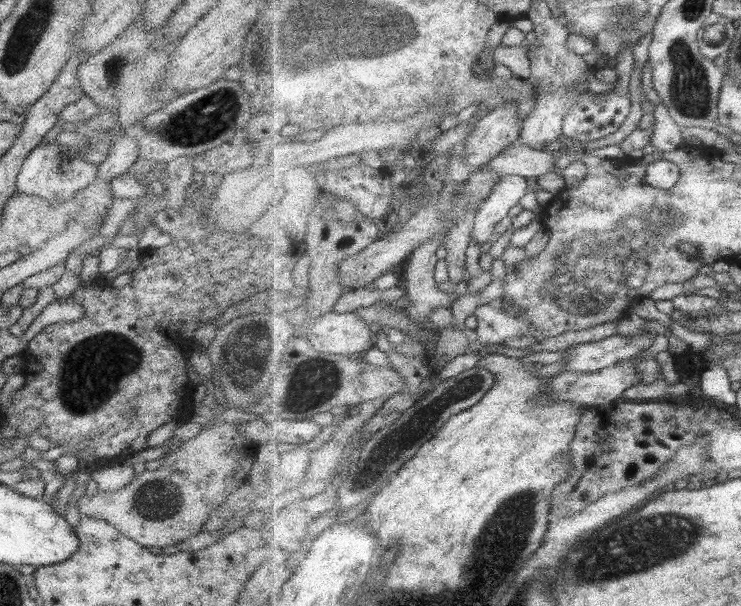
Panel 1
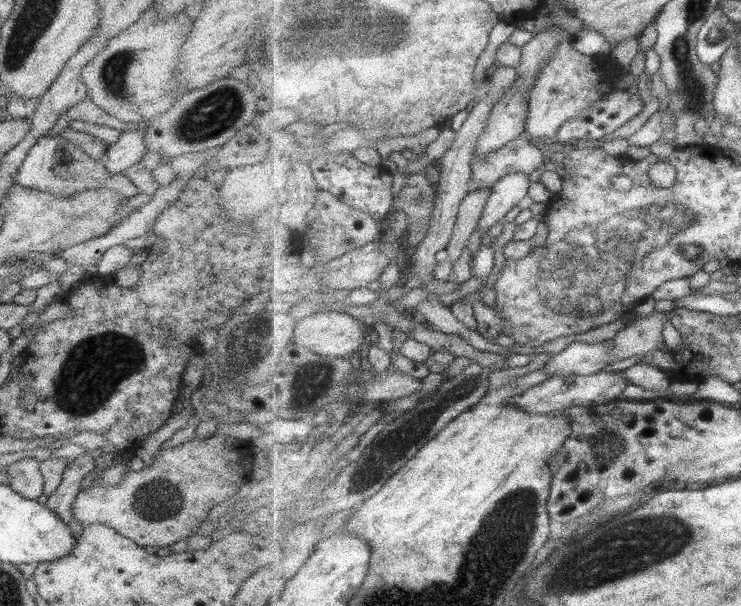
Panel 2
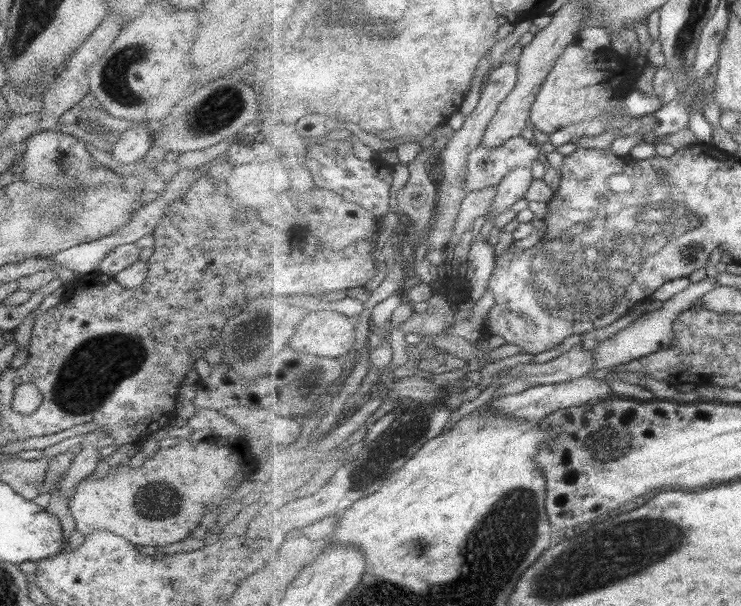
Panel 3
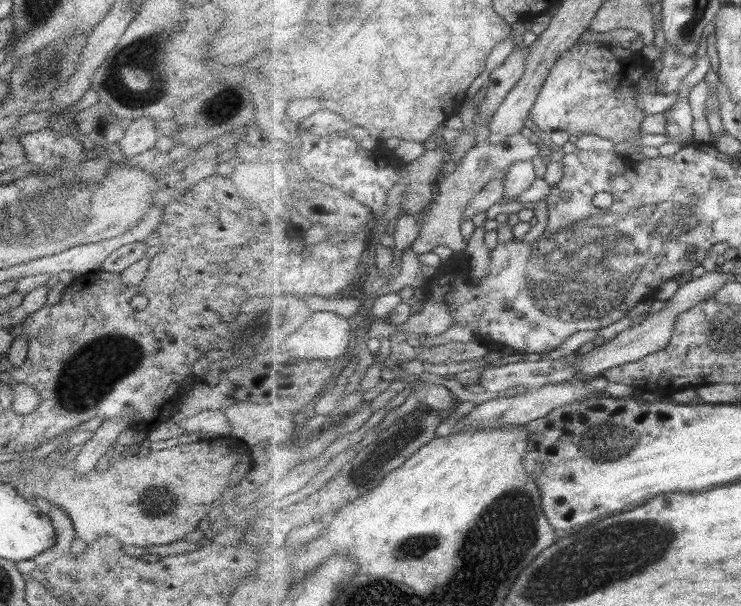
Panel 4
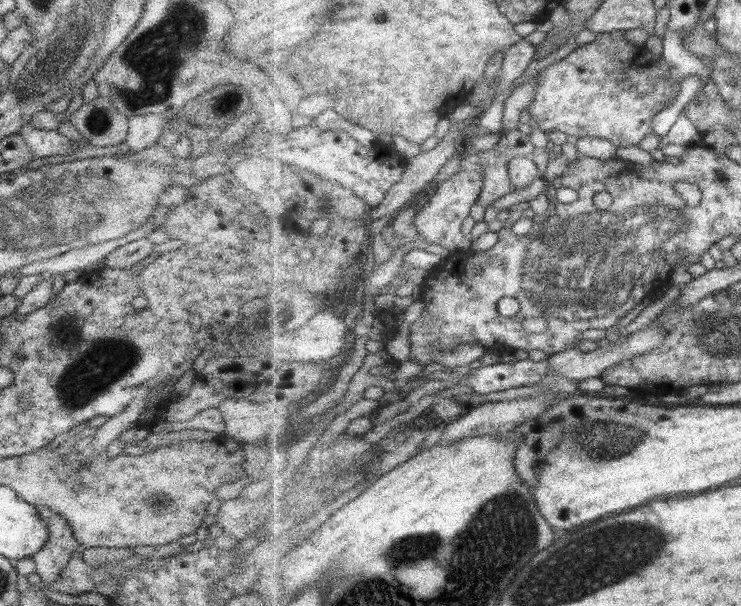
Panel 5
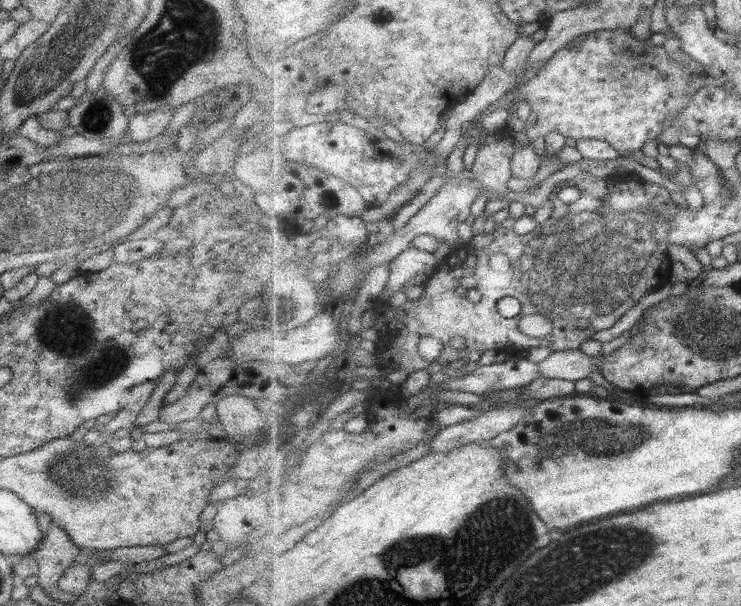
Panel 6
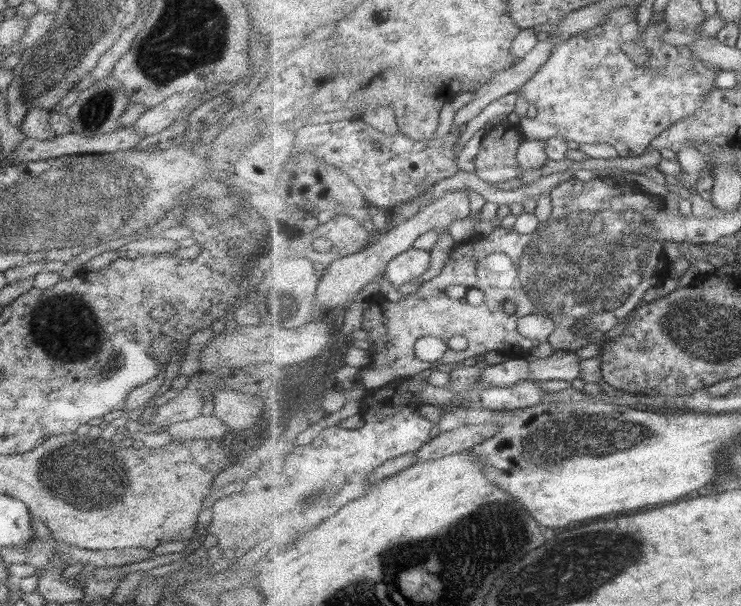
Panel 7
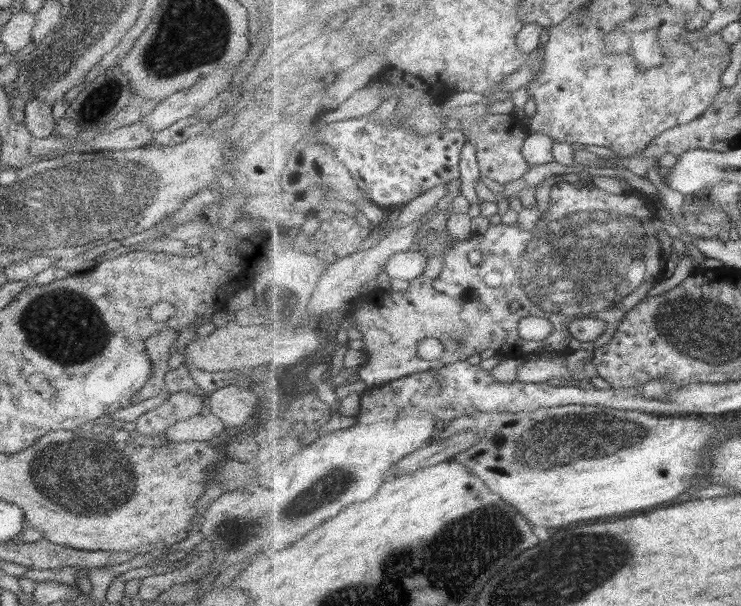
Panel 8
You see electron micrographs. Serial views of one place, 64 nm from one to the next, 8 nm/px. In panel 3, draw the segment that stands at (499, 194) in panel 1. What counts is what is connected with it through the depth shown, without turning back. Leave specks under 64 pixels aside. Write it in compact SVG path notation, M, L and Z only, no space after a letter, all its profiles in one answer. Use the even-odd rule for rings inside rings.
M531 167L514 168L499 184L498 195L487 218L493 220L497 214L509 210L509 206L525 198L534 180L535 176L531 172Z

